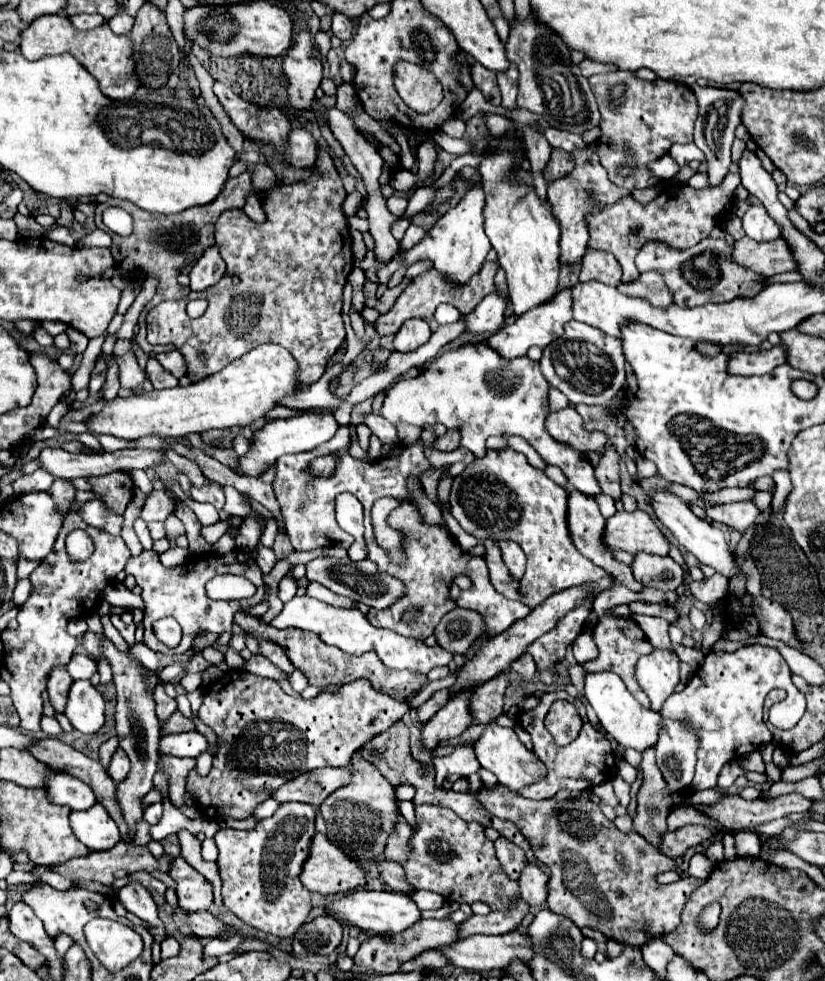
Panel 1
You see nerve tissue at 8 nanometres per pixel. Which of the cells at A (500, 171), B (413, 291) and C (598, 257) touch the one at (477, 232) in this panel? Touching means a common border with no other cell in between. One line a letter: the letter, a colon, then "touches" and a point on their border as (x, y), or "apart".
A: touches (484, 217)
B: touches (455, 280)
C: apart

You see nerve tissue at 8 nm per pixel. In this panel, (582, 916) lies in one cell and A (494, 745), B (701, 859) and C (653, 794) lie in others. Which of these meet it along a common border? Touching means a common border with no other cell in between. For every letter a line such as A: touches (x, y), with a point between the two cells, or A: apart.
A: touches (508, 789)
B: touches (696, 877)
C: touches (645, 838)

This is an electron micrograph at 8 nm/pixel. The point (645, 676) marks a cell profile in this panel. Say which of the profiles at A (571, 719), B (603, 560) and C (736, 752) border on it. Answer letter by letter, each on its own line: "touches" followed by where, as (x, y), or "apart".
A: apart
B: apart
C: touches (666, 700)

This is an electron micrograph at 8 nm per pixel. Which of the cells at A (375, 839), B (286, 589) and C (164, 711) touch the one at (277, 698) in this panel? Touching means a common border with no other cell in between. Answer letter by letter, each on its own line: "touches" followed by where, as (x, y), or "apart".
A: touches (352, 755)
B: apart
C: apart

